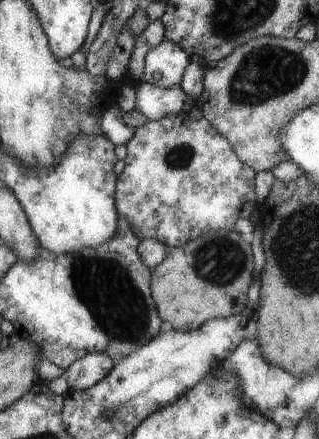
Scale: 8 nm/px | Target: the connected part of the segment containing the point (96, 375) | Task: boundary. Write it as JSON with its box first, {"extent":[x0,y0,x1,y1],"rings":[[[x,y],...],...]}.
{"extent":[62,353,114,391],"rings":[[[89,353],[64,369],[62,376],[69,388],[84,391],[103,380],[114,366],[113,359],[105,353]]]}

